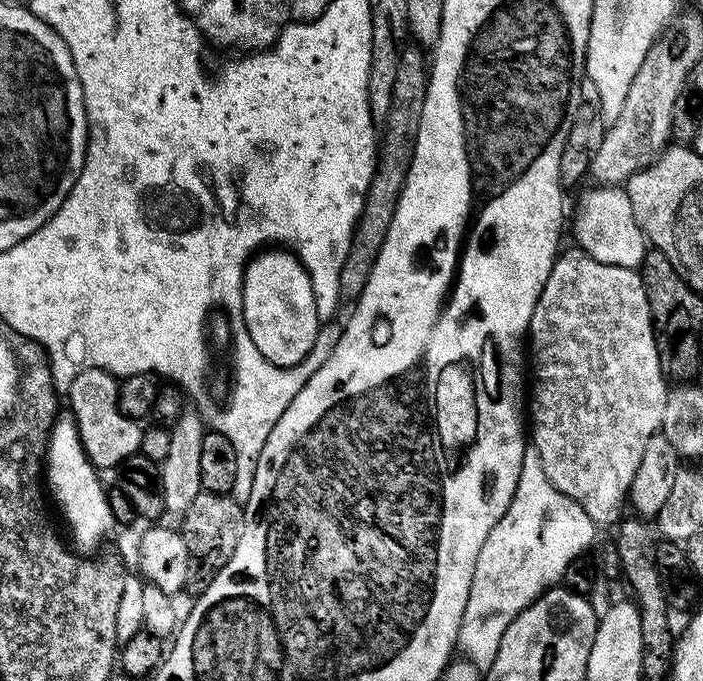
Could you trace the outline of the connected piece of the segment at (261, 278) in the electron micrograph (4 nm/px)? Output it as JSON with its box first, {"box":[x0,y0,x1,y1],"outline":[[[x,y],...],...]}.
{"box":[242,250,322,367],"outline":[[[261,250],[249,260],[244,268],[242,302],[245,328],[263,357],[268,358],[274,366],[293,367],[310,354],[322,321],[316,313],[310,274],[291,251]]]}

